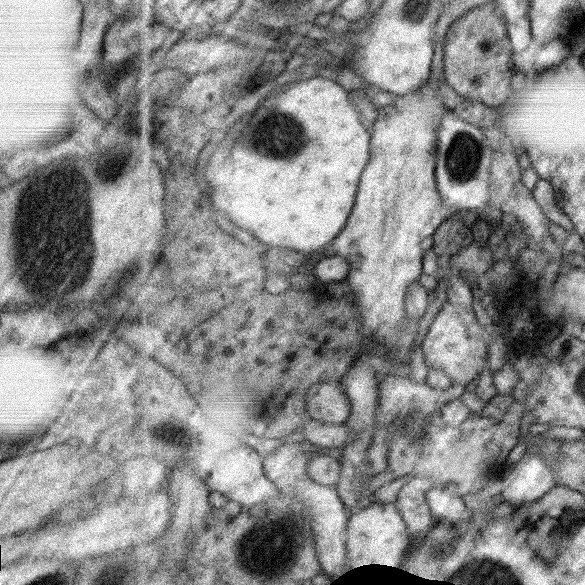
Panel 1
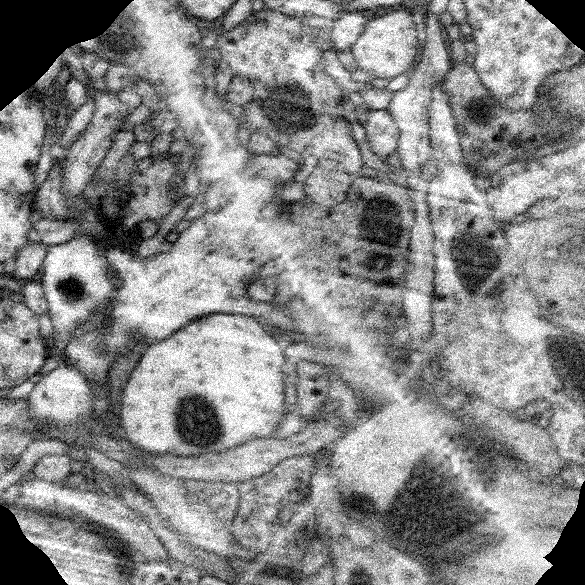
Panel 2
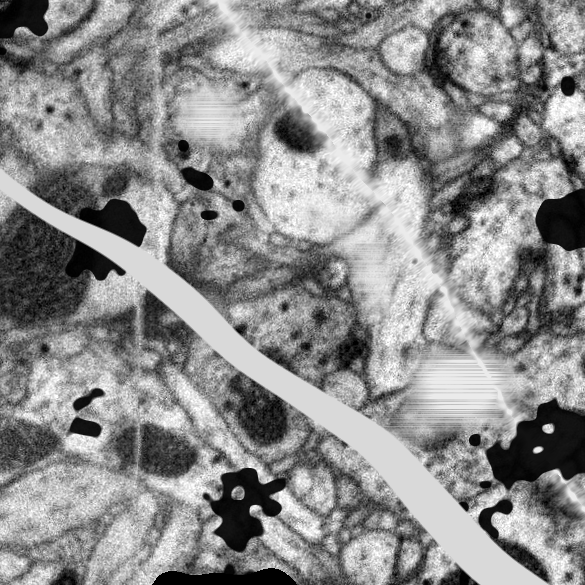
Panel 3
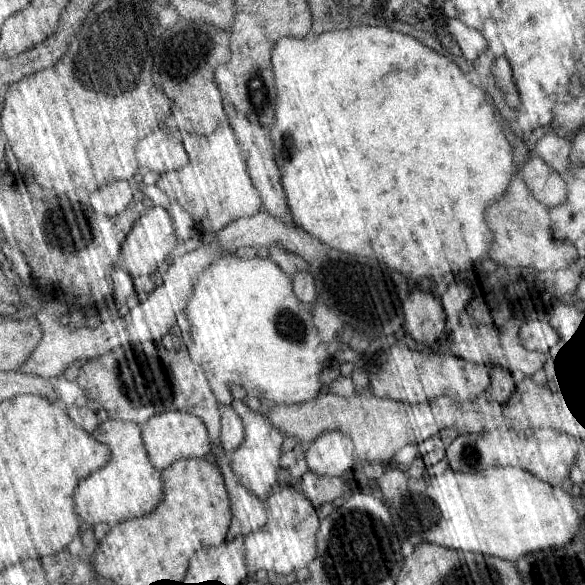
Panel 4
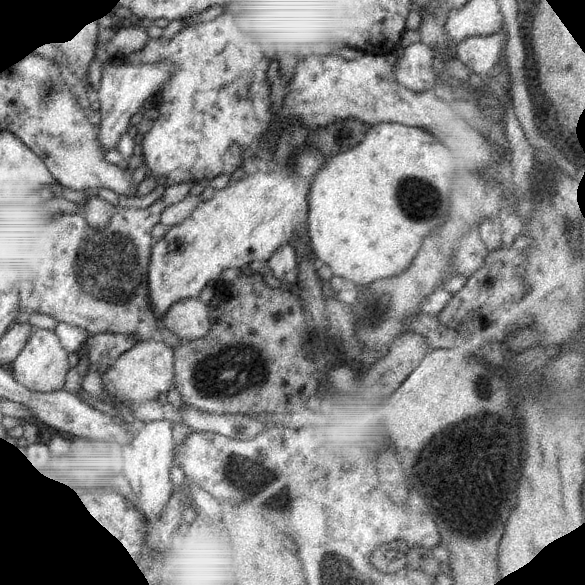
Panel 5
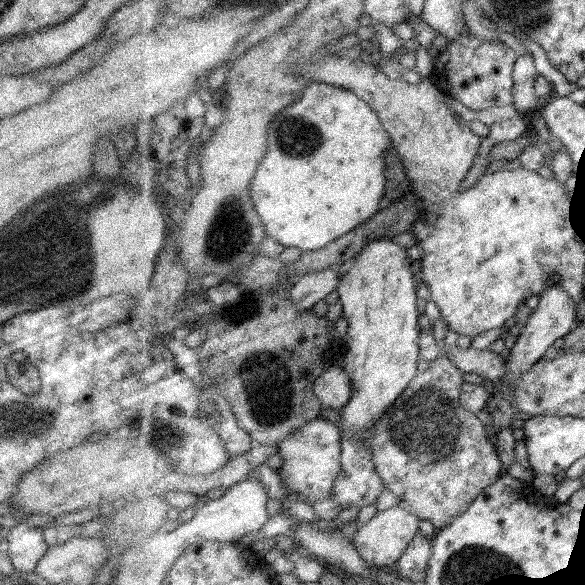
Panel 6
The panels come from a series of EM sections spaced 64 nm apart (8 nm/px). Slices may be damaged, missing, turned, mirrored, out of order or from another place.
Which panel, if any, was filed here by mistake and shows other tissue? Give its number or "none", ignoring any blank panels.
4

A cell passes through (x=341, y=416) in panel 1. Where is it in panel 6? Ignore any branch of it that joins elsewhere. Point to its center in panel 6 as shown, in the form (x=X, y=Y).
(x=334, y=387)

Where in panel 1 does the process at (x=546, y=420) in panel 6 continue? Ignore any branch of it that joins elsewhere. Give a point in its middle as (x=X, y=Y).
(x=532, y=478)

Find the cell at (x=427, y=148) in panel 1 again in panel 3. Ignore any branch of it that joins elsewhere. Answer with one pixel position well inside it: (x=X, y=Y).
(x=395, y=250)

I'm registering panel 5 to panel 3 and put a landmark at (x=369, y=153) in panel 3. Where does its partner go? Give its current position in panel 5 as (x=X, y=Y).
(x=350, y=159)

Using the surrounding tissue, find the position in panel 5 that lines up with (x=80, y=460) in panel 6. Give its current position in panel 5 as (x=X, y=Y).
(x=281, y=563)

